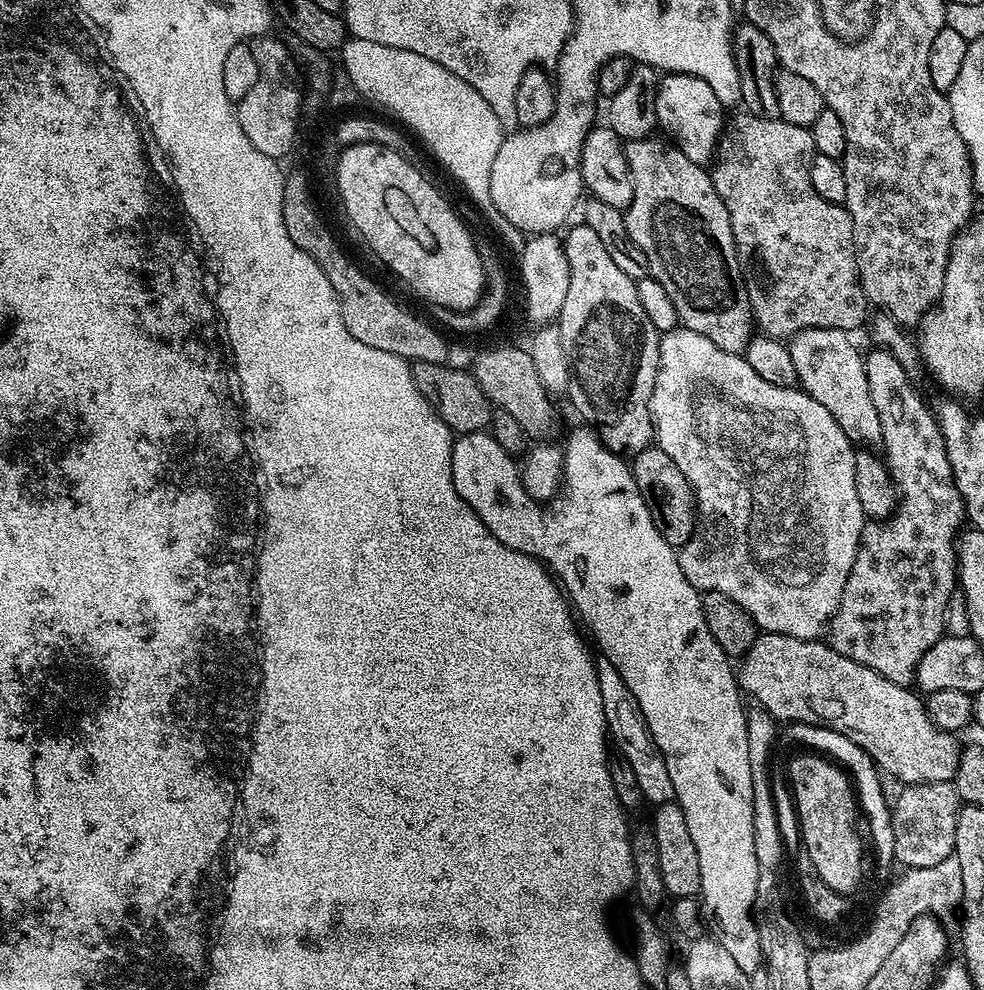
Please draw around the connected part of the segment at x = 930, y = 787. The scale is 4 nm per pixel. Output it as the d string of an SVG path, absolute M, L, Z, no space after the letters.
M955 783L909 784L899 789L896 802L891 805L894 828L895 863L905 869L938 866L954 855L954 826L962 807Z

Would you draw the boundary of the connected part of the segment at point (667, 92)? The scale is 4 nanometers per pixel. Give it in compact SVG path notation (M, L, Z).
M667 73L657 85L655 98L657 125L671 143L695 164L707 165L715 155L724 125L724 109L714 90L704 79L684 73Z

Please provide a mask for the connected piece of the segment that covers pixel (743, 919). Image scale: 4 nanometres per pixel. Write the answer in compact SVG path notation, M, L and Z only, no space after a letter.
M580 428L574 429L568 436L572 445L563 453L562 487L555 499L551 501L550 507L544 511L544 520L540 520L540 524L536 524L536 540L503 540L502 546L525 552L527 556L536 557L555 573L575 615L579 617L582 624L582 619L584 619L583 627L585 629L588 627L596 635L596 644L600 647L599 655L603 659L609 660L614 666L614 670L618 670L618 674L622 674L622 682L626 682L626 686L630 686L630 694L634 694L634 698L638 698L642 718L646 722L658 750L662 750L662 758L666 758L666 770L670 770L670 782L674 782L676 791L675 803L679 804L682 814L686 814L686 826L690 829L694 850L698 850L698 870L702 873L699 899L702 901L703 911L710 921L711 935L722 946L722 950L728 951L730 958L734 958L734 962L738 962L738 966L742 966L744 972L755 974L762 968L760 939L754 919L760 871L758 870L758 857L754 854L754 786L750 774L750 746L746 738L748 714L746 704L743 704L745 701L742 699L738 676L734 671L733 661L722 650L722 646L718 646L718 642L714 642L714 634L710 634L710 626L706 626L701 593L686 578L686 574L682 574L677 549L673 548L670 542L666 542L666 538L662 538L662 534L658 534L658 526L654 526L654 518L650 518L650 510L638 490L629 461L625 457L611 452L600 441L599 436L592 434L589 435L590 438L584 437L583 430L585 431L585 429Z

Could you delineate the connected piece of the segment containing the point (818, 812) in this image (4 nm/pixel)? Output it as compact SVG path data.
M820 754L796 756L788 764L788 776L792 779L792 796L796 799L794 811L802 818L799 839L809 850L811 862L818 878L831 890L851 894L864 876L864 848L856 833L858 801L848 772Z

